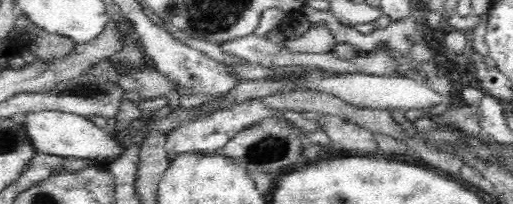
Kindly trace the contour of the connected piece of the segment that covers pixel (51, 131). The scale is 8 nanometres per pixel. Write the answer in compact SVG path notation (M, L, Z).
M38 111L26 114L24 117L24 127L27 136L38 151L44 151L50 155L74 158L90 158L94 163L105 165L111 163L118 157L124 148L117 141L115 133L98 128L93 122L80 114L74 115L67 112L58 111Z

